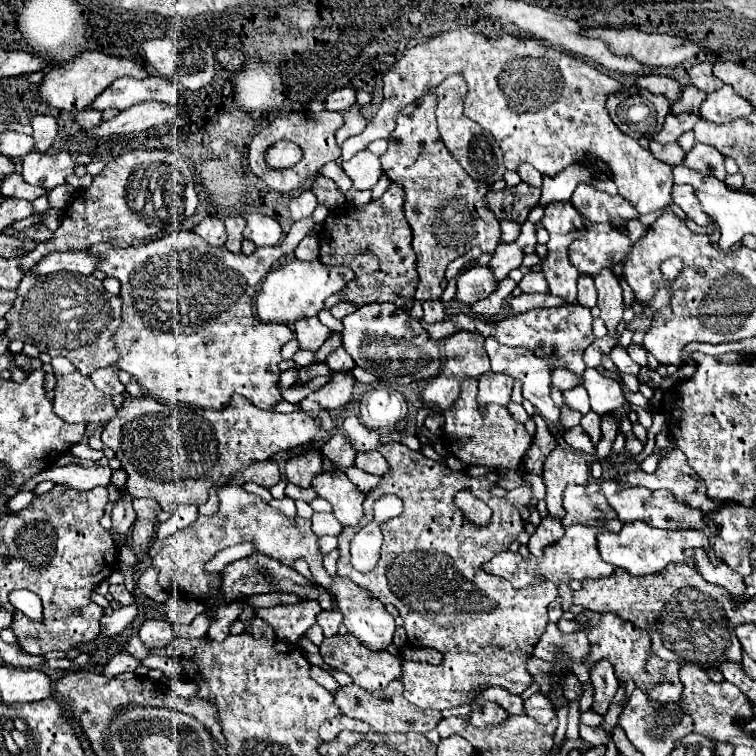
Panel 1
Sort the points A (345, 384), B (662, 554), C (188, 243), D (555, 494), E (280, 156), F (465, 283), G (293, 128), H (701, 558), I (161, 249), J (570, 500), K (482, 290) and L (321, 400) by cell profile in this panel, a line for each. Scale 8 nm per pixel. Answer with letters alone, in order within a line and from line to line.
A L
B
C I
D
E
F K
G
H
J

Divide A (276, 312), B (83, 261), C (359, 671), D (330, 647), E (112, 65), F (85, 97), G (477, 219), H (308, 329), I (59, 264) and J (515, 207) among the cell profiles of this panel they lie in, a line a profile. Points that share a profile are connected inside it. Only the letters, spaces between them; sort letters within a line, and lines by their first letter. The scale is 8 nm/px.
A
B I
C D
E F
G
H
J

